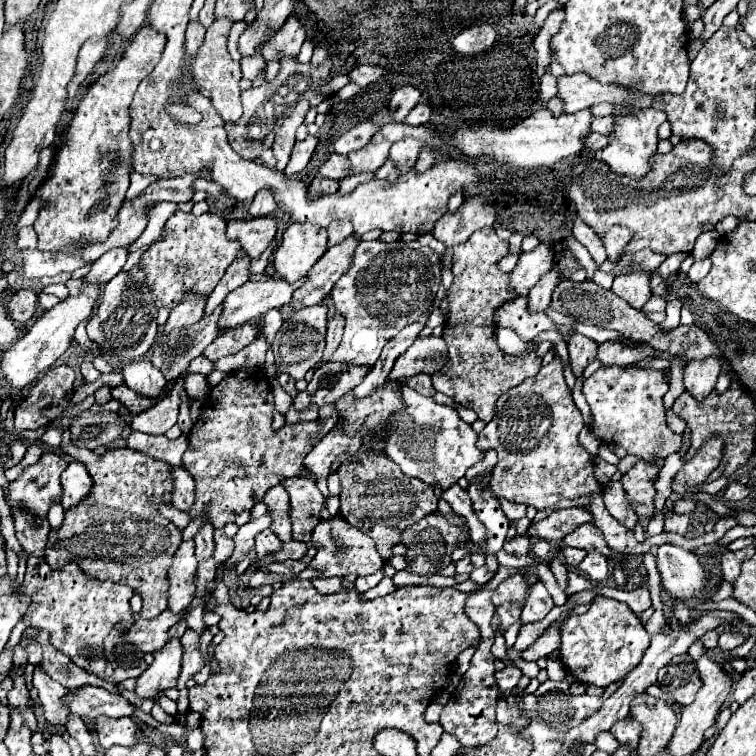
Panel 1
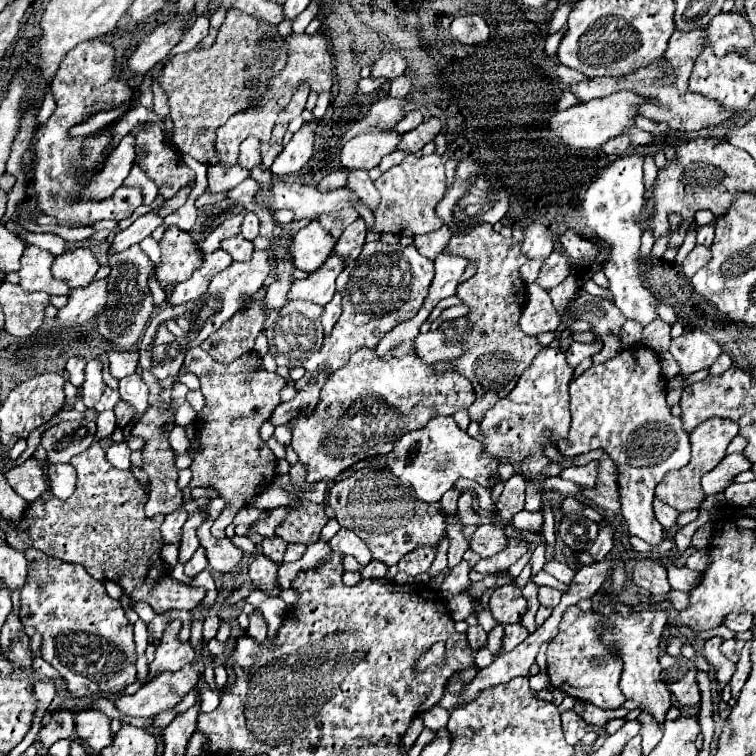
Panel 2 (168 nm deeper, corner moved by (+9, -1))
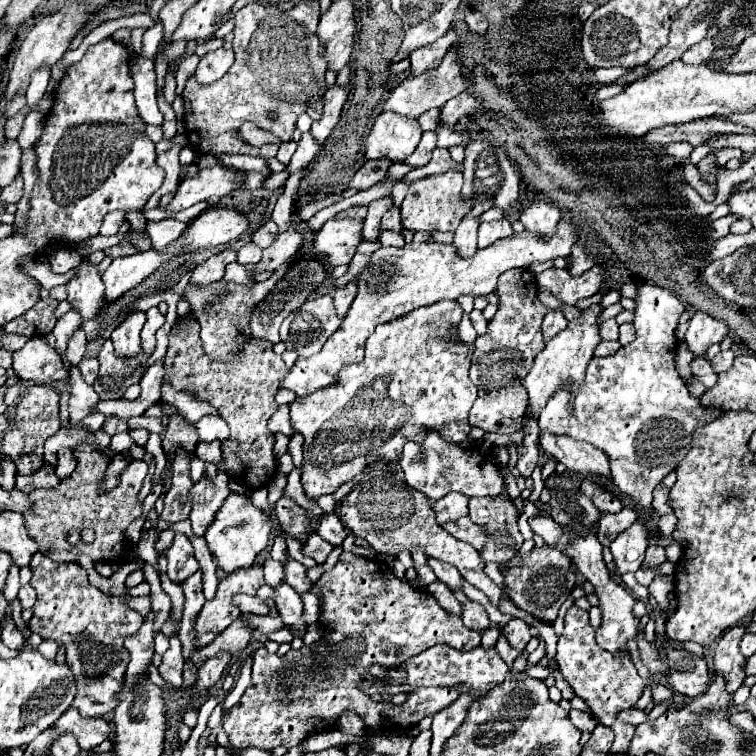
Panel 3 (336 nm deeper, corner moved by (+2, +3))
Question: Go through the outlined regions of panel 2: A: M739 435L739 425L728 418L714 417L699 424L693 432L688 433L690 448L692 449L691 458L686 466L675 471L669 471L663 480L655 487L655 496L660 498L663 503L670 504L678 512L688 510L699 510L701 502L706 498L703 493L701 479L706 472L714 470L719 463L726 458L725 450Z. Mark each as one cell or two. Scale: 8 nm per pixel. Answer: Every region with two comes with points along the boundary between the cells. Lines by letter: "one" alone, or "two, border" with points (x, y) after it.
A: one

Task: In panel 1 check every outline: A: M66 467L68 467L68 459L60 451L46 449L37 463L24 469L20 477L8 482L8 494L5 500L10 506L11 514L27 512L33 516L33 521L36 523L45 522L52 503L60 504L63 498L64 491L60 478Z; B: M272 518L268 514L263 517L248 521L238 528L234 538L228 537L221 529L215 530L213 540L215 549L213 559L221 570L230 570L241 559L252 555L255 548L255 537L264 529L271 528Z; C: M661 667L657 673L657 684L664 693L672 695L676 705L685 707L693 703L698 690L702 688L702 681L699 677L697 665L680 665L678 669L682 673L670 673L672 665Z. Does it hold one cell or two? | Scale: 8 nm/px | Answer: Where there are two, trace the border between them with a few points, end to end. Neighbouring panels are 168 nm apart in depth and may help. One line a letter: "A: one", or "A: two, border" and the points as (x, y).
A: one
B: two, border (233, 538), (234, 545), (231, 553), (219, 568)
C: one

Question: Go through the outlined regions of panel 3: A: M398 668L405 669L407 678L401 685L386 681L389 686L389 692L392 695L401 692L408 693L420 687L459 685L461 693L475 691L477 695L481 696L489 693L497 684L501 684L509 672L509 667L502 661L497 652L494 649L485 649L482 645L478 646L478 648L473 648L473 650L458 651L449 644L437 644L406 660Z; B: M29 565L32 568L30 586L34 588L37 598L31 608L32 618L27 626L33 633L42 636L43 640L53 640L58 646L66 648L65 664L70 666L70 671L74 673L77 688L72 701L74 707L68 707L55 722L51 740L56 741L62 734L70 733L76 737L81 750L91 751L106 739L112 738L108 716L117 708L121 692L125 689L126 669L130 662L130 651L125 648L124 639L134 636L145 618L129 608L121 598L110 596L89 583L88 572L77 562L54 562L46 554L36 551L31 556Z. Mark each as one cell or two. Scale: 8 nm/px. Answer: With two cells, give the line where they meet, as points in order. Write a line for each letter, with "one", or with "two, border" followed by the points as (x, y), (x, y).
A: one
B: two, border (73, 708), (75, 707), (84, 717), (107, 716)

